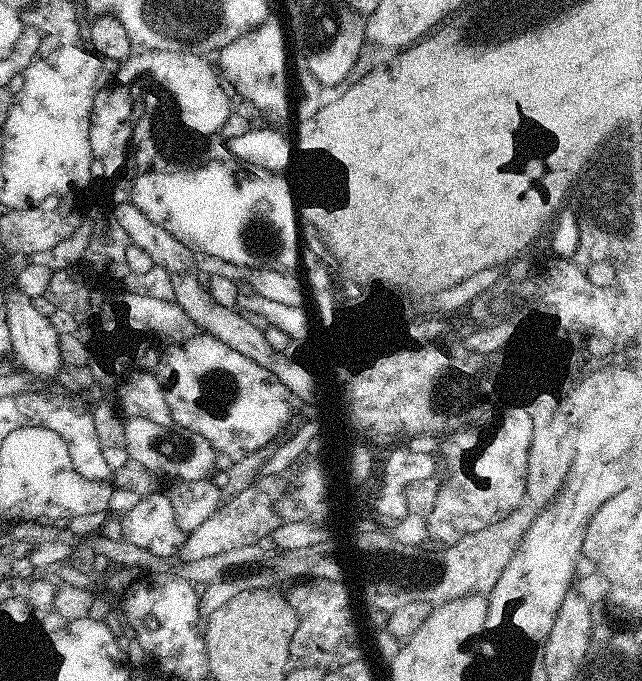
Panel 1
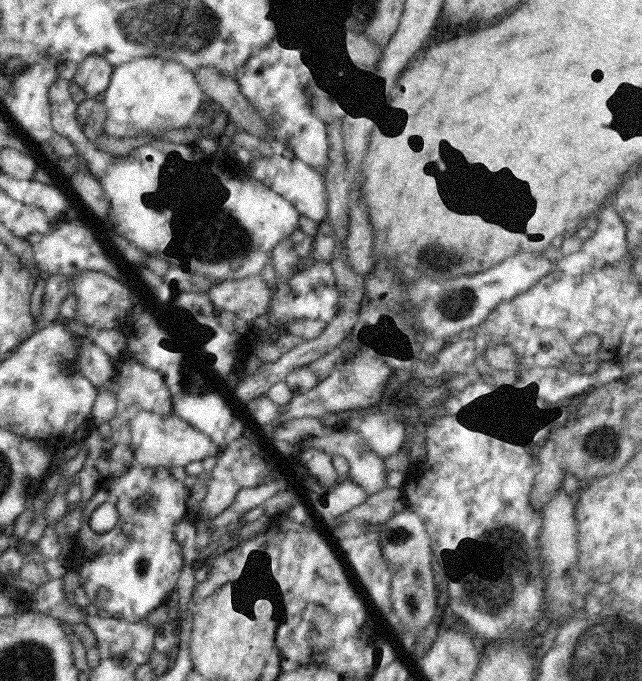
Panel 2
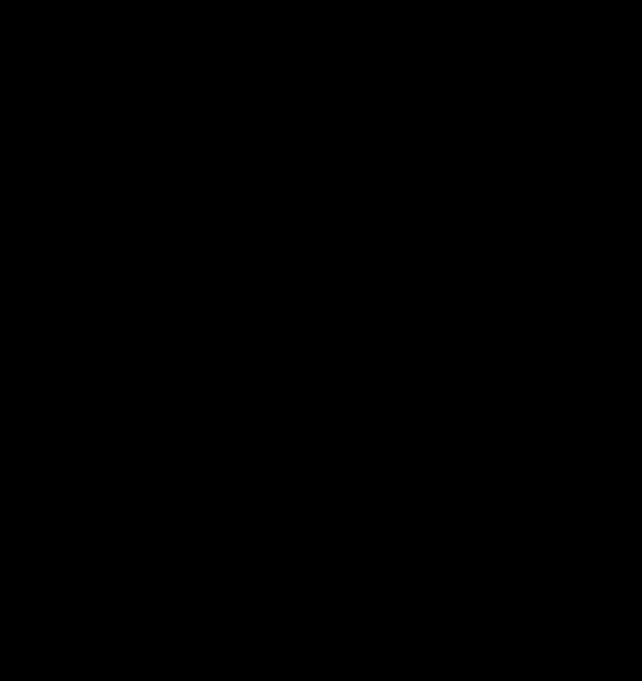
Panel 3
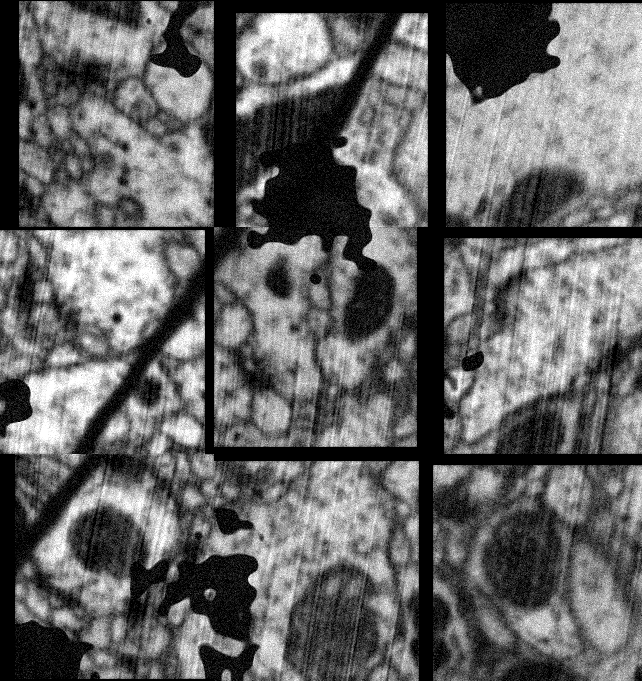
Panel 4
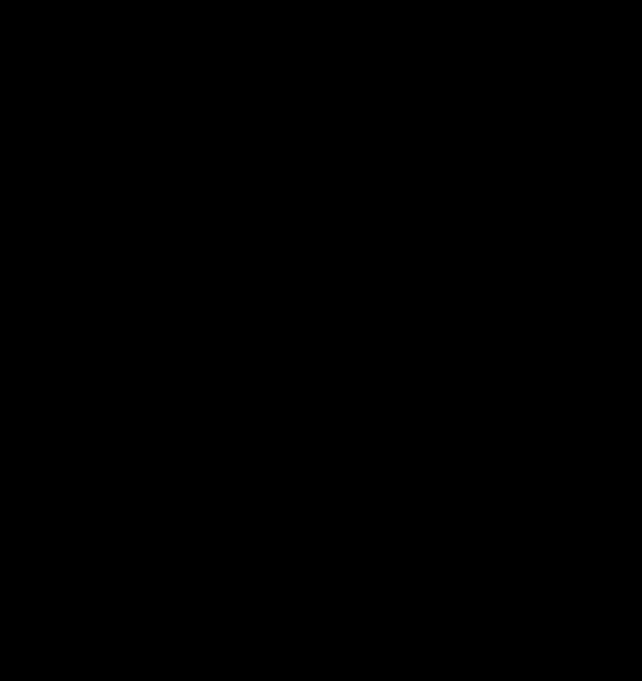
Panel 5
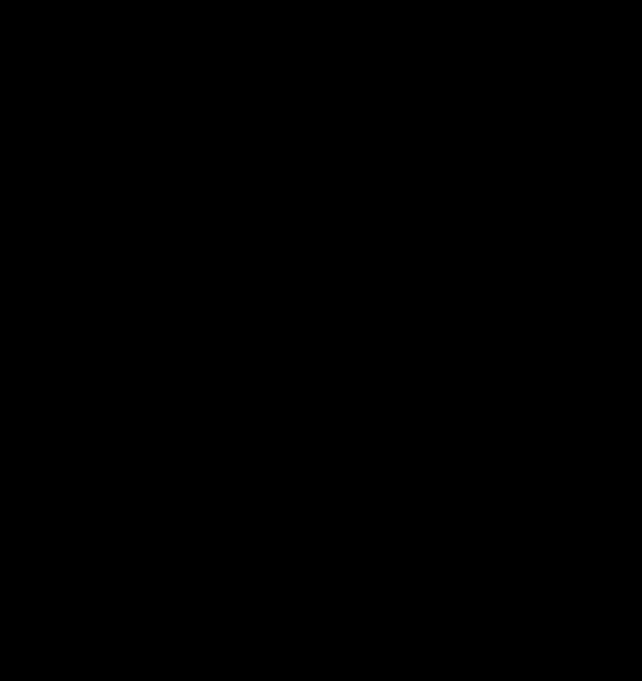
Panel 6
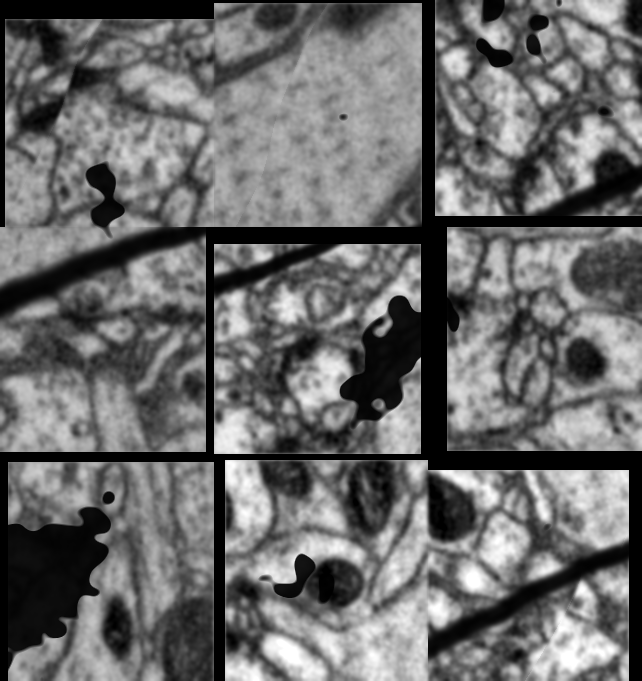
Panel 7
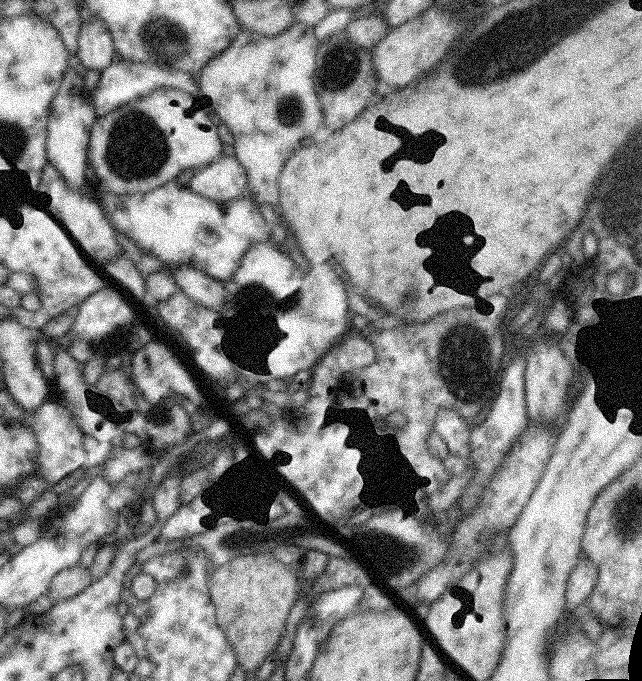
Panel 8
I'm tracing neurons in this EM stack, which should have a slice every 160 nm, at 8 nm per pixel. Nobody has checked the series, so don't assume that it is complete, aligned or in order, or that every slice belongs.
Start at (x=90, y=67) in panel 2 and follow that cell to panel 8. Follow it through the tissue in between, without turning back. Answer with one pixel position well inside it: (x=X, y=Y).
(x=95, y=50)

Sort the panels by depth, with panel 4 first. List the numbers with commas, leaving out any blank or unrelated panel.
4, 2, 7, 1, 8

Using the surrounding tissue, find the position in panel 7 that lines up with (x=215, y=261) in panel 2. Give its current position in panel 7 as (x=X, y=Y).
(x=434, y=526)

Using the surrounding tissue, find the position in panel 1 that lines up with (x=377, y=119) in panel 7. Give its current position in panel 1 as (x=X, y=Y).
(x=557, y=103)

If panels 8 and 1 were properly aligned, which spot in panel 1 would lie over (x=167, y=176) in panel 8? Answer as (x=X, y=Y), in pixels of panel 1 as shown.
(x=215, y=166)

